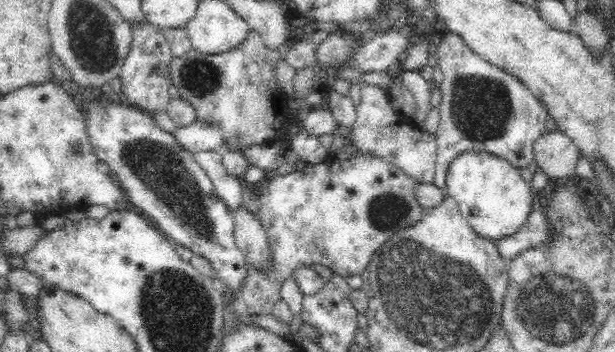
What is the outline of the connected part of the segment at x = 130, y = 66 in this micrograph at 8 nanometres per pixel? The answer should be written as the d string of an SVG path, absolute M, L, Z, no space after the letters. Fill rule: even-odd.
M130 23L131 49L122 66L121 96L124 101L151 114L156 111L166 112L170 85L170 64L173 59L171 46L166 42L162 29L146 23Z

